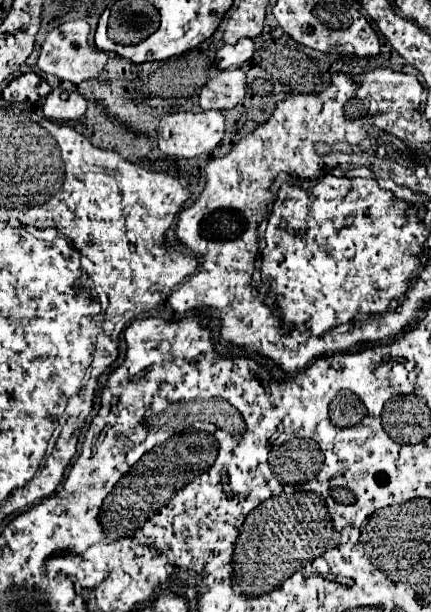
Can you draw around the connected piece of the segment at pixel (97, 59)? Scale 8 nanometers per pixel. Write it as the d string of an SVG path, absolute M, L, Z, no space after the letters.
M69 21L59 25L57 29L53 29L43 47L41 47L41 55L39 55L39 69L45 71L47 75L55 75L63 81L71 81L71 83L81 83L87 79L97 79L107 65L109 59L109 51L101 51L101 49L93 49L89 47L89 23L87 21Z

